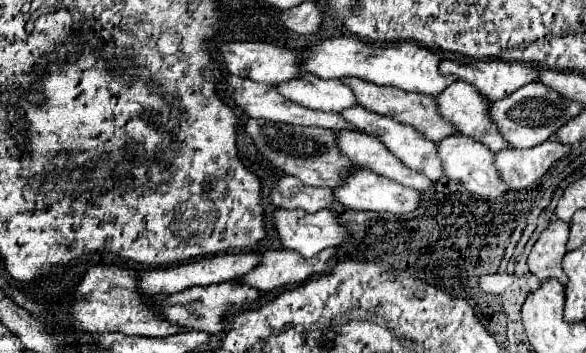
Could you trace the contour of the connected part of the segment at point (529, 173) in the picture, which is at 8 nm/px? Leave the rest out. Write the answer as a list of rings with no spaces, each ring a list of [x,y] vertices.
[[[544,141],[530,149],[502,149],[494,153],[494,165],[508,189],[526,189],[538,181],[554,161],[568,155],[570,145]]]

